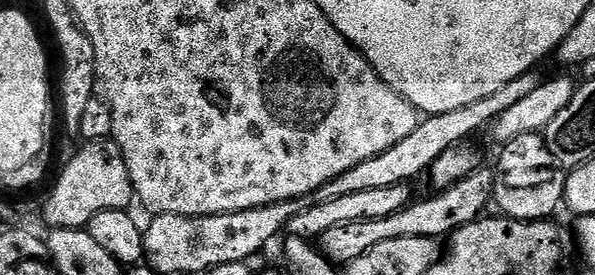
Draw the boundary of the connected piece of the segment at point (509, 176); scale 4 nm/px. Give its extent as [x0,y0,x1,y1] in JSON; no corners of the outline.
[493,134,567,223]

